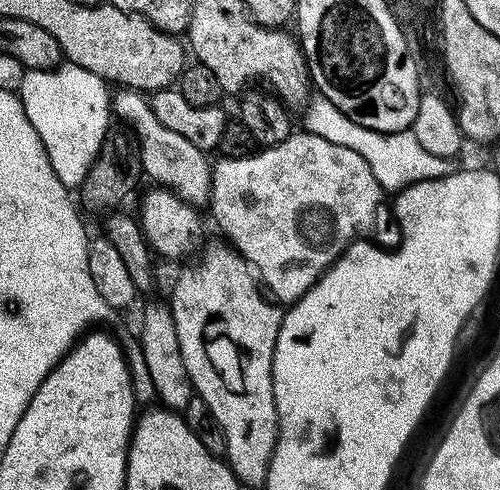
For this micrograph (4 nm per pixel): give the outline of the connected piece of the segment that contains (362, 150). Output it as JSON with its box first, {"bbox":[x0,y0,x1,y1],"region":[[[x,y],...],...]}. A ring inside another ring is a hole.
{"bbox":[300,98,455,194],"region":[[[324,98],[312,99],[303,109],[300,127],[306,132],[315,134],[319,138],[327,138],[327,142],[335,142],[335,146],[347,146],[347,150],[355,150],[360,154],[363,162],[371,166],[371,174],[379,182],[379,186],[390,194],[396,194],[403,188],[409,188],[412,184],[418,184],[424,180],[438,180],[449,176],[455,171],[453,160],[439,158],[439,154],[431,154],[415,138],[412,130],[408,132],[380,132],[379,130],[367,130],[367,126],[359,126],[339,106],[335,106],[330,100]]]}

